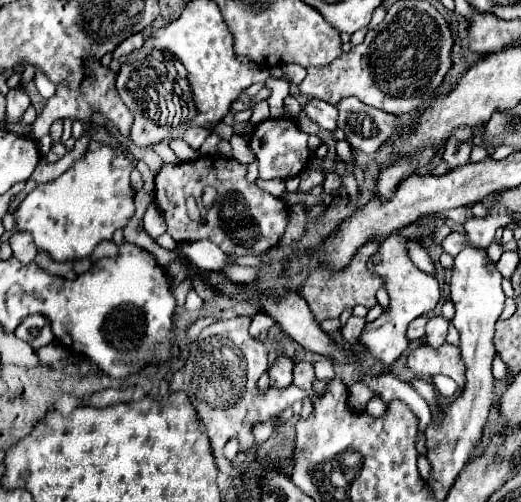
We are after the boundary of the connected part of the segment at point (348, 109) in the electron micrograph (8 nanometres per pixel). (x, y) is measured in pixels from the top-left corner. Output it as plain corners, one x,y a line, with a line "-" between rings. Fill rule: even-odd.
355,97
337,103
337,127
343,129
351,147
373,155
395,133
395,115
373,109

